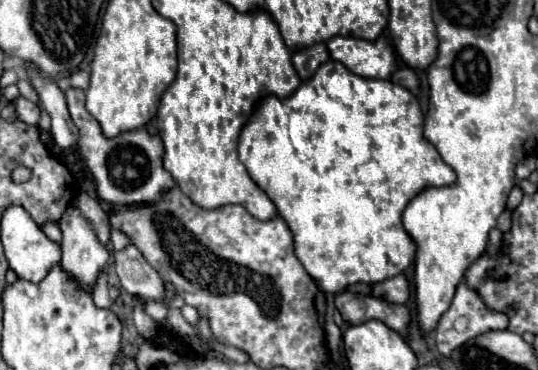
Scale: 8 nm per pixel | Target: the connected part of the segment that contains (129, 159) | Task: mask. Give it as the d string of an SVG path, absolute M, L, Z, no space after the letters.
M68 87L64 91L68 101L68 111L72 121L80 129L80 155L86 167L92 171L98 183L98 195L110 203L126 205L126 203L154 203L160 199L168 187L174 185L172 175L162 167L162 143L158 135L150 135L144 127L134 131L124 131L112 139L108 139L98 121L84 107L84 91L78 87Z

